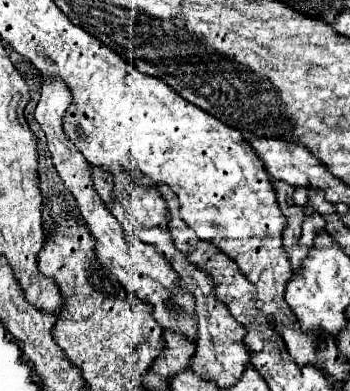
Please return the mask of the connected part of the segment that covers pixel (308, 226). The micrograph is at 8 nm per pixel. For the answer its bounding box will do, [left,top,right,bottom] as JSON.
[299,212,325,246]

